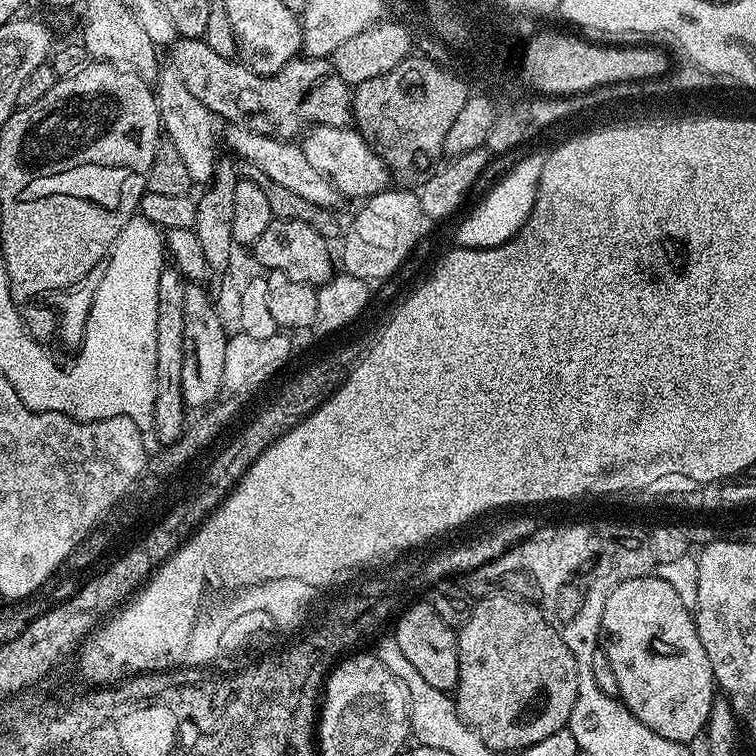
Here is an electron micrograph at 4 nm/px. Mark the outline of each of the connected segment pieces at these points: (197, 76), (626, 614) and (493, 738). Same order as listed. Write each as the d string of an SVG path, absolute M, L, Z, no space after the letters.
M177 39L170 51L170 67L182 74L190 94L209 108L213 117L229 120L229 125L292 140L306 126L325 124L343 128L352 120L353 89L336 73L331 59L297 58L282 66L278 74L259 76L239 59L222 57L211 50L204 39Z
M658 575L621 579L619 583L611 585L601 622L602 651L609 659L610 670L614 670L619 699L631 710L634 718L650 726L654 734L688 744L699 732L701 735L707 729L712 705L718 696L710 658L706 658L702 638L698 638L693 609L678 598L670 582L662 582Z
M501 594L499 596L485 596L472 608L472 616L458 630L458 682L454 689L456 712L462 718L466 726L470 726L480 735L482 742L490 746L497 754L504 752L516 752L534 746L544 738L556 734L563 728L567 728L570 710L574 710L574 698L578 694L578 674L576 673L576 659L570 649L564 645L559 631L539 612L535 603L523 598L517 598L512 594Z

